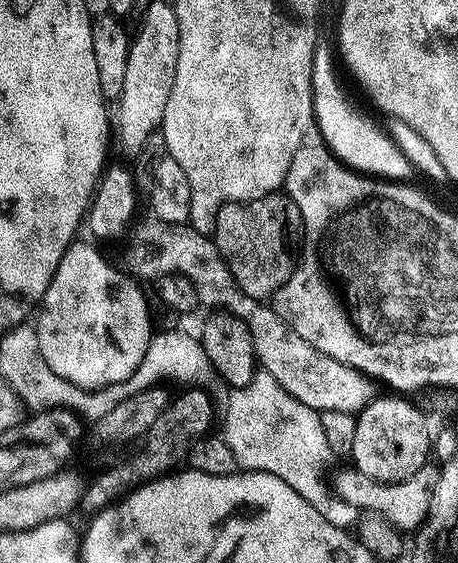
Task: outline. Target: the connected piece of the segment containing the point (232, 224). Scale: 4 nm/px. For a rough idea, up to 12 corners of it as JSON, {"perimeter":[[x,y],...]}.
{"perimeter":[[285,193],[225,202],[212,235],[234,283],[269,299],[302,217]]}

